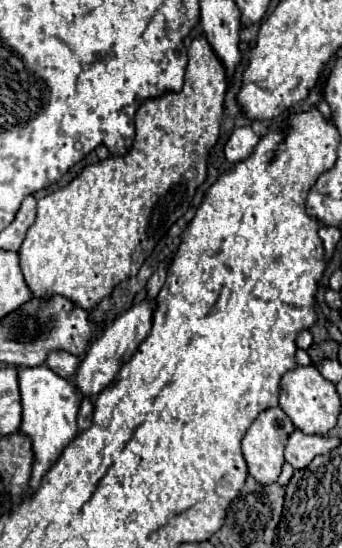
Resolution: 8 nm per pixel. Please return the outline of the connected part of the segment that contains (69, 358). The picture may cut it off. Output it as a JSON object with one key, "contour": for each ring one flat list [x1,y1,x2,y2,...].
{"contour":[[52,351,48,355,46,365,52,367,52,371,56,371,60,377,70,379,78,369,78,357,72,353,66,353,66,351]]}

